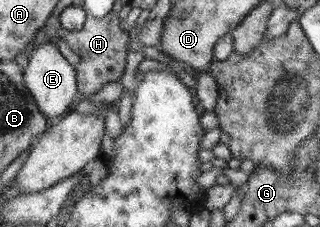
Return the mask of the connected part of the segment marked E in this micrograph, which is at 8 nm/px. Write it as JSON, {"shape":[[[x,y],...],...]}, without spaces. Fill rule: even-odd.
{"shape":[[[40,44],[30,52],[28,66],[23,69],[23,81],[34,97],[40,112],[55,122],[72,110],[73,105],[81,98],[77,87],[75,69],[67,62],[54,44]]]}

